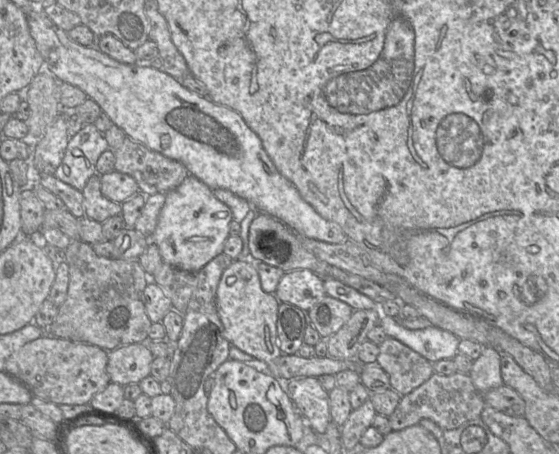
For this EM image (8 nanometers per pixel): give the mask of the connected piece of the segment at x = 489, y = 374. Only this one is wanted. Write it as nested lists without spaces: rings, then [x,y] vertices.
[[[484,346],[481,355],[473,361],[468,374],[475,388],[485,392],[502,386],[501,353],[492,346]]]

